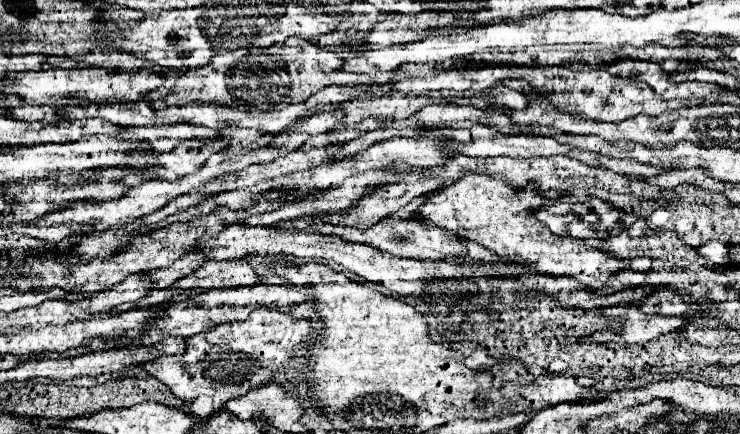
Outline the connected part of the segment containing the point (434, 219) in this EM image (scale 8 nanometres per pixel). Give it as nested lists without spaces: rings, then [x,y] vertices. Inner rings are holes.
[[[467,173],[457,183],[443,187],[437,193],[423,195],[419,213],[413,219],[419,221],[423,227],[441,227],[451,231],[453,235],[475,241],[497,253],[501,259],[517,261],[529,269],[537,269],[537,273],[541,275],[573,277],[579,283],[591,285],[595,289],[603,287],[609,275],[625,269],[623,261],[595,249],[593,245],[587,245],[573,237],[559,237],[551,233],[543,223],[533,217],[533,209],[541,205],[543,201],[539,197],[537,183],[527,185],[523,191],[515,191],[503,177]]]

